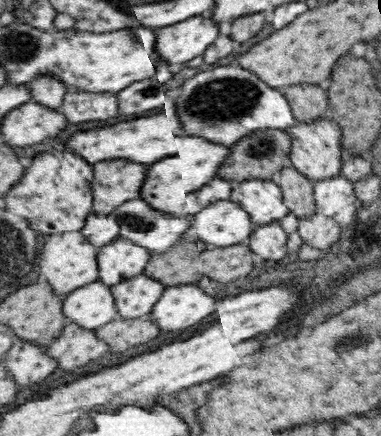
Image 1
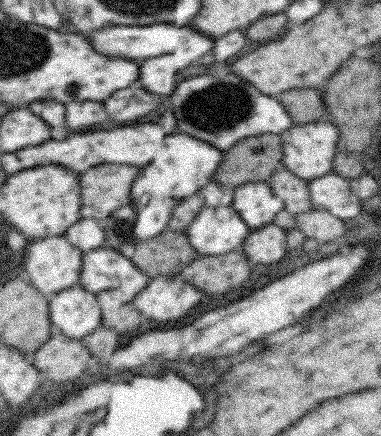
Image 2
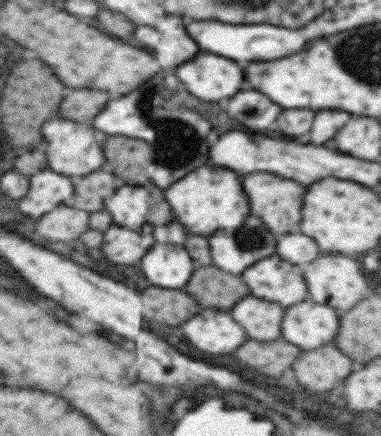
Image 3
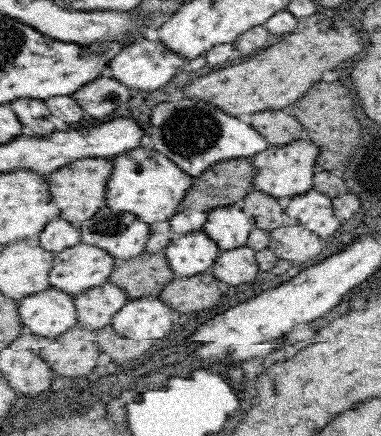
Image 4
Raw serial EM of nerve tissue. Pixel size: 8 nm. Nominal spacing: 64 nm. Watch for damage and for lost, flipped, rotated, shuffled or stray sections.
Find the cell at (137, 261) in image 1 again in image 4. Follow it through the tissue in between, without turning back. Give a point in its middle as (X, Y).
(83, 267)

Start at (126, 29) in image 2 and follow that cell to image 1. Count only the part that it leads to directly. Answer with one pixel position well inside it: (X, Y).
(159, 15)

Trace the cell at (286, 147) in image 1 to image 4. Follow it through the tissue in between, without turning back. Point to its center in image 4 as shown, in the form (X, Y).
(225, 184)

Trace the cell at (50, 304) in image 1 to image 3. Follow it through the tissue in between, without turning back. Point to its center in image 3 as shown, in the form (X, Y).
(369, 329)

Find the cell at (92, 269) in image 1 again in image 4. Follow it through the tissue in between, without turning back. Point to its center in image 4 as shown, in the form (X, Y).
(23, 270)

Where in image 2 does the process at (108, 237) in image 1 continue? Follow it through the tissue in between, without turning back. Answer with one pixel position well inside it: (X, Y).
(90, 234)

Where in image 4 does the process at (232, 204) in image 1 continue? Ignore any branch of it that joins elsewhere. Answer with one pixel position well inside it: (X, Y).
(190, 256)

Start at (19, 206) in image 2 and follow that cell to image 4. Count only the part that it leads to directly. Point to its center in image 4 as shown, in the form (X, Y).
(8, 210)

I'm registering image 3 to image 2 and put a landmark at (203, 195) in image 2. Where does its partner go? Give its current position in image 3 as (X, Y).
(176, 229)

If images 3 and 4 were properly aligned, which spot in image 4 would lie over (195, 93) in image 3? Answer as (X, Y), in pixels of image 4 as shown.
(167, 78)

